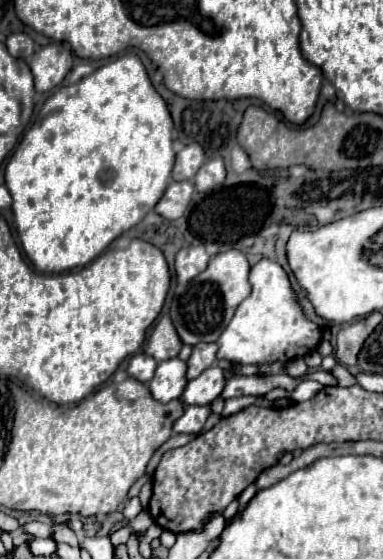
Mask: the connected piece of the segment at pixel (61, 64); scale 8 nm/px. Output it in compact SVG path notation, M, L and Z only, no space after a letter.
M49 43L31 57L29 67L35 77L35 89L45 93L65 79L73 67L73 55L67 47L63 47L63 43Z

